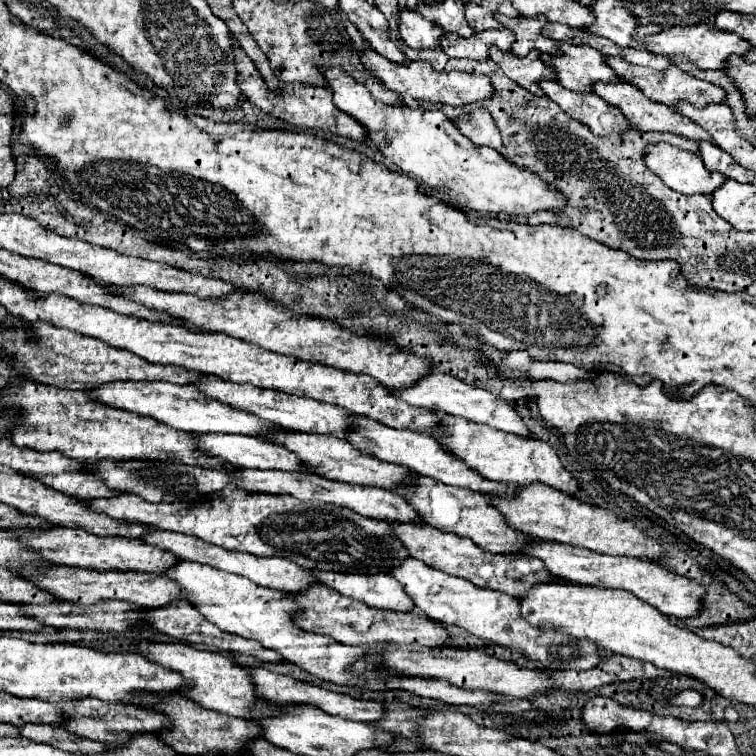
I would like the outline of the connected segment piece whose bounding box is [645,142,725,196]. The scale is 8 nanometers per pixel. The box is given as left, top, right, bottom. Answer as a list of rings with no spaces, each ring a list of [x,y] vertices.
[[[665,142],[647,146],[645,164],[675,192],[681,194],[711,194],[723,186],[725,176],[709,172],[701,158],[689,150],[669,146]]]

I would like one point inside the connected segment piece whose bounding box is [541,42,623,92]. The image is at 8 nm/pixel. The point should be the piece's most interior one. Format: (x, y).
(579, 68)

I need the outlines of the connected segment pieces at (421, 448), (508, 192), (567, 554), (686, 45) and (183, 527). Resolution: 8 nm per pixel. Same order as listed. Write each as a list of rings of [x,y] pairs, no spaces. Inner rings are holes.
[[[351,414],[351,418],[353,418],[351,420],[351,430],[347,430],[345,438],[347,438],[347,442],[351,442],[351,446],[363,450],[365,454],[371,454],[371,456],[375,456],[375,458],[379,458],[383,462],[407,466],[409,470],[413,470],[417,474],[435,478],[437,482],[443,482],[443,484],[449,484],[449,486],[461,486],[461,488],[469,488],[469,490],[483,492],[483,494],[515,494],[515,486],[503,484],[503,482],[491,482],[487,478],[481,478],[465,462],[461,462],[453,454],[449,454],[429,434],[413,432],[413,430],[395,430],[395,428],[383,426],[381,422],[363,418],[359,414]]]
[[[325,68],[323,74],[327,74],[325,78],[333,90],[335,106],[339,106],[343,112],[351,114],[355,120],[359,120],[367,128],[369,138],[377,144],[377,148],[381,150],[381,154],[385,158],[389,158],[393,164],[397,164],[403,174],[417,176],[427,186],[439,190],[441,194],[447,194],[451,200],[455,200],[457,206],[475,210],[479,214],[507,214],[507,216],[529,216],[531,212],[541,212],[541,210],[559,214],[565,210],[567,198],[563,198],[561,190],[555,190],[551,184],[543,182],[531,170],[515,166],[505,156],[501,156],[497,150],[491,150],[485,146],[475,146],[469,138],[465,138],[453,126],[451,120],[445,118],[445,114],[441,110],[421,110],[421,108],[409,108],[409,106],[383,104],[381,100],[375,100],[363,84],[355,82],[343,70]]]
[[[527,542],[521,548],[521,554],[535,556],[543,560],[547,566],[549,574],[557,576],[559,580],[575,582],[575,584],[591,584],[591,586],[601,586],[601,588],[619,588],[635,594],[643,602],[655,606],[659,612],[667,616],[677,616],[677,618],[687,618],[695,616],[701,608],[701,596],[703,588],[697,582],[691,582],[683,576],[677,576],[665,568],[661,568],[655,562],[647,562],[641,558],[627,558],[627,556],[609,556],[609,554],[599,554],[591,552],[587,548],[571,548],[567,544],[557,544],[557,542]]]
[[[695,24],[695,26],[685,26],[685,28],[665,28],[659,34],[653,34],[645,38],[647,50],[653,54],[661,56],[671,56],[671,54],[685,54],[691,62],[695,62],[699,68],[723,68],[727,64],[729,54],[739,54],[743,56],[747,50],[751,50],[749,42],[743,42],[739,34],[731,34],[729,30],[715,30],[713,24]]]
[[[227,486],[209,500],[209,508],[187,508],[187,504],[151,504],[135,494],[83,500],[87,508],[115,520],[139,522],[161,530],[197,536],[209,544],[241,550],[255,556],[281,556],[303,568],[379,574],[409,556],[405,546],[393,538],[383,520],[371,520],[343,506],[325,502],[303,502],[287,494],[255,494]]]

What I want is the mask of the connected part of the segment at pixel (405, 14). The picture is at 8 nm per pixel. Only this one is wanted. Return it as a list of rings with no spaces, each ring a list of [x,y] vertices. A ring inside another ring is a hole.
[[[401,8],[399,34],[403,42],[413,50],[435,50],[441,44],[443,30],[433,22],[425,20],[421,14]]]

